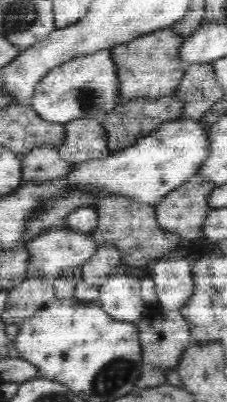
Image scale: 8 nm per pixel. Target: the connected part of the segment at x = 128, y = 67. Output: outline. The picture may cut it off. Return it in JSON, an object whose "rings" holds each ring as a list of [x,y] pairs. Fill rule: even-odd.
{"rings":[[[169,25],[115,46],[114,61],[123,80],[121,103],[143,94],[158,98],[175,92],[182,84],[183,78],[187,76],[187,70],[190,69],[189,64],[181,57],[181,48],[186,38],[181,32],[177,32],[173,25]]]}

